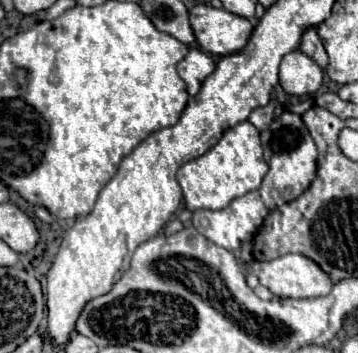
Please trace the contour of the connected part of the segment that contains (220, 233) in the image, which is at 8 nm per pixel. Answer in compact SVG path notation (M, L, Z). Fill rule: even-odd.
M254 190L254 192L248 192L248 194L232 200L230 206L224 208L224 210L196 210L192 214L192 224L194 224L194 228L200 234L204 234L214 244L218 244L218 246L222 246L226 250L238 250L244 242L252 240L252 236L256 234L256 230L262 226L266 214L268 214L268 210L266 210L266 206L264 206L258 190ZM204 218L208 220L208 228L202 226Z

